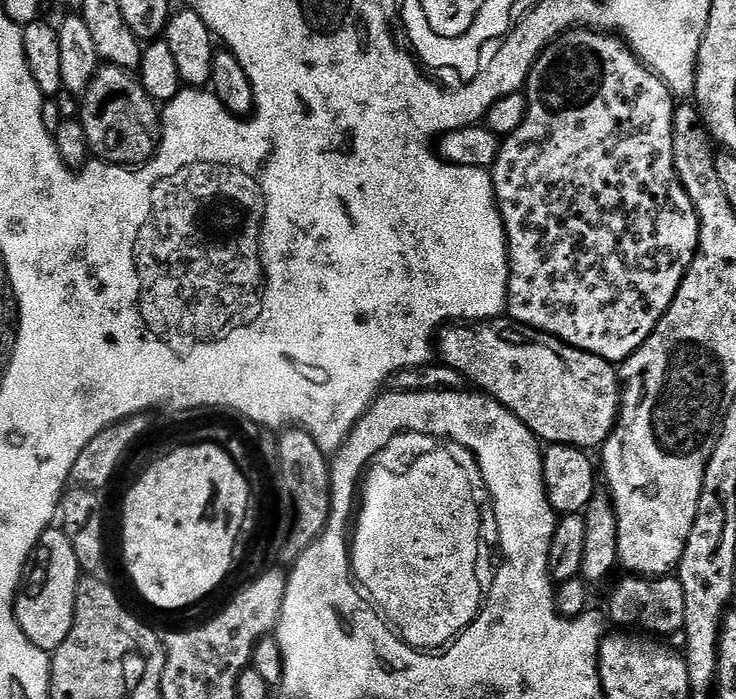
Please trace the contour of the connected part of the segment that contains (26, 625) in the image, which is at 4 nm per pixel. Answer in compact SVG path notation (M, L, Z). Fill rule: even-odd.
M64 552L68 564L60 564L60 556L34 556L33 564L52 564L52 572L40 572L36 580L26 580L23 588L28 592L28 600L17 595L16 617L23 632L39 649L53 653L69 637L73 628L73 616L76 613L76 596L79 588L81 569L79 563L72 560L75 552Z

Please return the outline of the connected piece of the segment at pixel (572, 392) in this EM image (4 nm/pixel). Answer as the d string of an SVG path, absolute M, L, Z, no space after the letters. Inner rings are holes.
M497 318L491 322L476 322L471 326L448 326L439 333L438 336L438 356L447 367L453 368L454 371L460 373L465 381L477 384L481 393L487 394L492 399L498 401L503 408L509 408L517 418L530 429L534 435L541 441L548 444L569 444L575 448L583 448L585 450L599 449L604 441L613 435L614 429L617 427L618 419L616 415L621 415L622 404L620 408L620 384L616 381L616 372L611 363L602 359L600 356L595 356L589 352L583 352L577 348L572 348L556 336L551 336L545 332L540 332L537 328L527 328L525 324L518 324L508 318Z

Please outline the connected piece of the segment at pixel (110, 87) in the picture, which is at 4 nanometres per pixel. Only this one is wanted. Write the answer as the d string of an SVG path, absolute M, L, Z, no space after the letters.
M101 67L82 93L80 101L78 121L85 131L89 153L97 161L108 166L143 166L159 152L162 139L161 109L157 101L148 97L139 79L129 69Z

